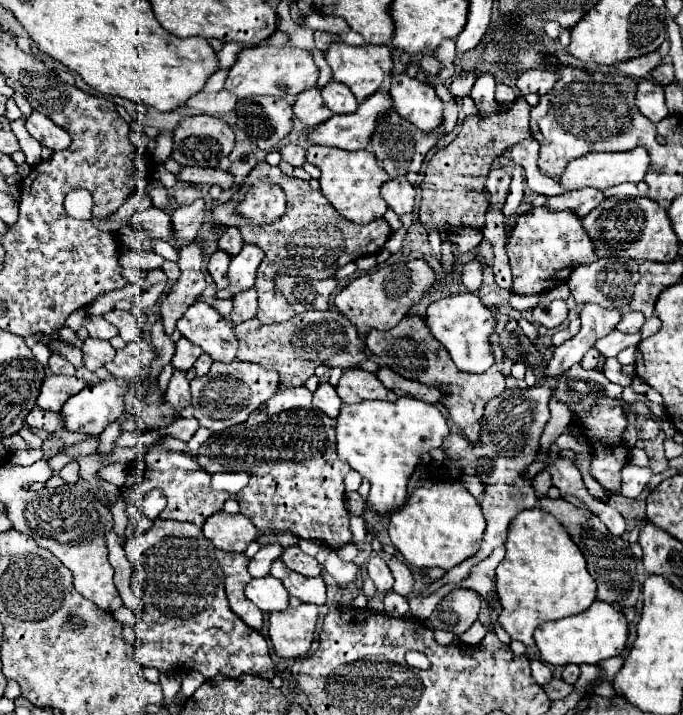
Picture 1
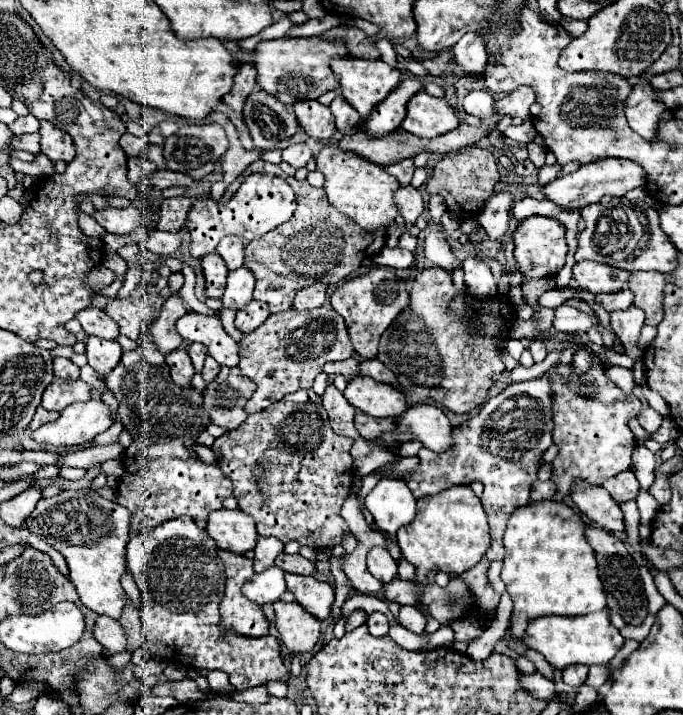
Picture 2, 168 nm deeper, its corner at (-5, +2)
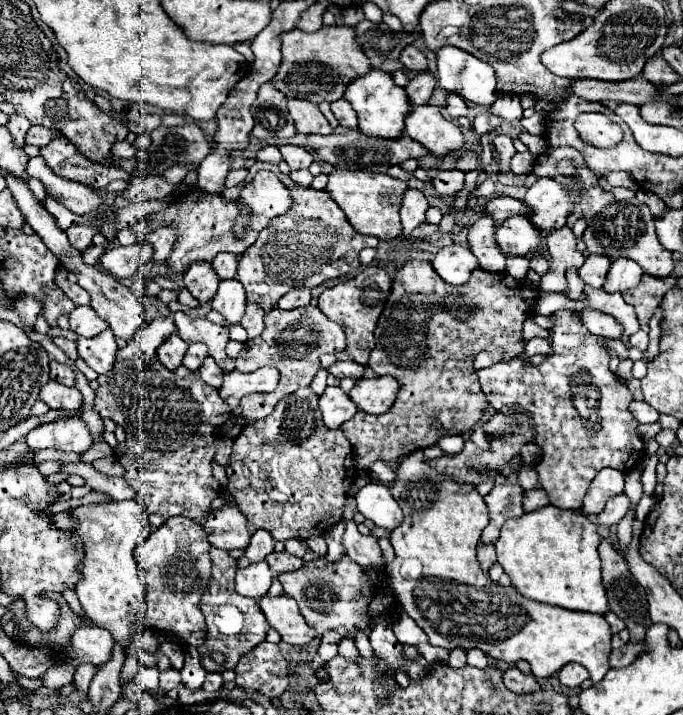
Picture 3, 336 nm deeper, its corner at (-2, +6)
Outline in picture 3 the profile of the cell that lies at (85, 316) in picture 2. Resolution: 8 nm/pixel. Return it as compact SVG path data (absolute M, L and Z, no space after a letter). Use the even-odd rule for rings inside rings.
M76 307L70 313L70 329L80 337L96 337L108 325L98 317L92 307Z

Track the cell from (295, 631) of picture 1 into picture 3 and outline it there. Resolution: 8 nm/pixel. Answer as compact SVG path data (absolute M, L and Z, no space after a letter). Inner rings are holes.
M264 595L258 603L260 603L260 609L266 615L268 623L280 633L284 643L302 647L314 639L314 629L308 627L308 623L304 621L304 617L292 597Z

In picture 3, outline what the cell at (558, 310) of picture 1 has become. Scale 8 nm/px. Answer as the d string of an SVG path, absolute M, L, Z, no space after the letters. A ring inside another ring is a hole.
M590 309L590 311L582 311L580 317L582 317L582 323L586 325L586 329L590 329L590 333L594 333L594 335L600 335L606 339L622 337L622 325L606 313L598 313L598 311Z

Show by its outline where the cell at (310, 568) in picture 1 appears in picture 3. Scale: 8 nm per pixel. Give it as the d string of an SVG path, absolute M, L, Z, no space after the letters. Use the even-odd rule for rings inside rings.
M286 551L282 553L270 553L270 557L266 557L266 563L270 565L272 573L286 573L286 571L296 571L304 565L304 561L300 557L294 557Z

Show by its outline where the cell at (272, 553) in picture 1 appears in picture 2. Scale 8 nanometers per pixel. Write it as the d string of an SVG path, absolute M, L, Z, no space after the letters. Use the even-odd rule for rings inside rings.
M259 537L257 547L254 549L254 572L261 573L261 571L269 569L273 565L275 557L283 553L283 549L285 549L285 543L277 541L277 537Z

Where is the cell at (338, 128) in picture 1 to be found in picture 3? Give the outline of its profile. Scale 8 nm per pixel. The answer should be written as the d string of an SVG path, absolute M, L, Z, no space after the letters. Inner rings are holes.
M420 71L420 73L410 81L410 85L406 87L406 93L410 93L410 103L412 103L414 107L428 103L434 87L436 87L436 79L432 77L432 73L430 73L430 71Z

